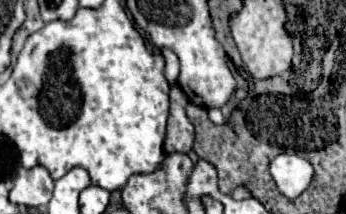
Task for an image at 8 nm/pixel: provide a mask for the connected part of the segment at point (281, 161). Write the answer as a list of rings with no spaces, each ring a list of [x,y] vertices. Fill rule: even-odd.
[[[280,154],[270,162],[270,174],[278,190],[288,198],[298,198],[312,182],[314,168],[296,154]]]

